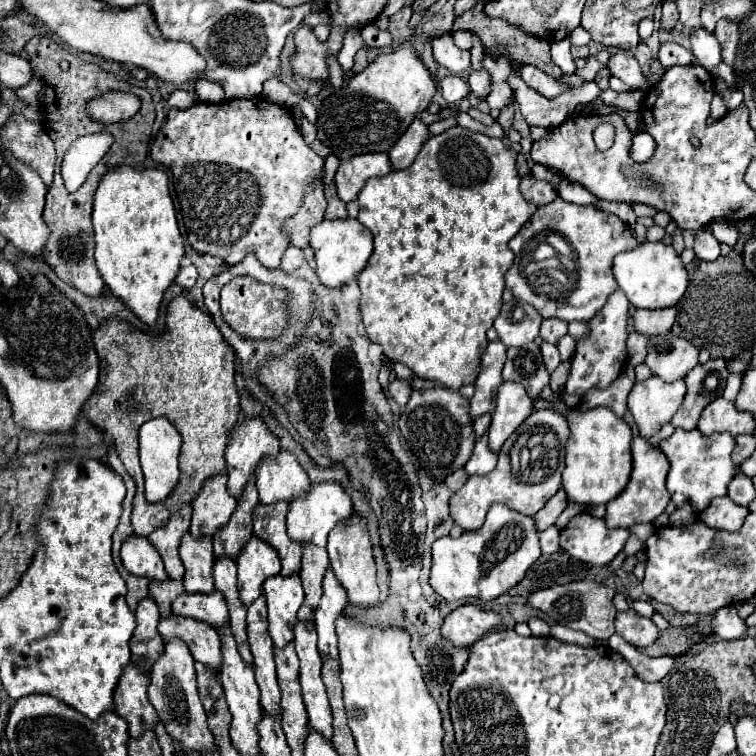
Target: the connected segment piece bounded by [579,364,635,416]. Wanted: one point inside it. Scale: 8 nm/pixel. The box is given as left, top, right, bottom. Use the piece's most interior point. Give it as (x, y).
(615, 397)

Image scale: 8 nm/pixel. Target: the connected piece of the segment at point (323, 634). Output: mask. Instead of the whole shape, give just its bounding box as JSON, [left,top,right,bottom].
[315,570,347,658]

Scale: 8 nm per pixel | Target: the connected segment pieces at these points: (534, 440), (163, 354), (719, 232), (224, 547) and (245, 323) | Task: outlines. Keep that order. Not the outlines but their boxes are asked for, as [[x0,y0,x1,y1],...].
[[451,410,569,530],[83,296,241,536],[711,222,739,246],[213,476,259,560],[221,276,289,340]]

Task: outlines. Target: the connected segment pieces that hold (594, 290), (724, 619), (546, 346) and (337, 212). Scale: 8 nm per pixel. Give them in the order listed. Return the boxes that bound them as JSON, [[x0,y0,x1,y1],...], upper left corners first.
[[505,196,639,322],[713,606,749,640],[541,342,561,372],[325,182,347,220]]

